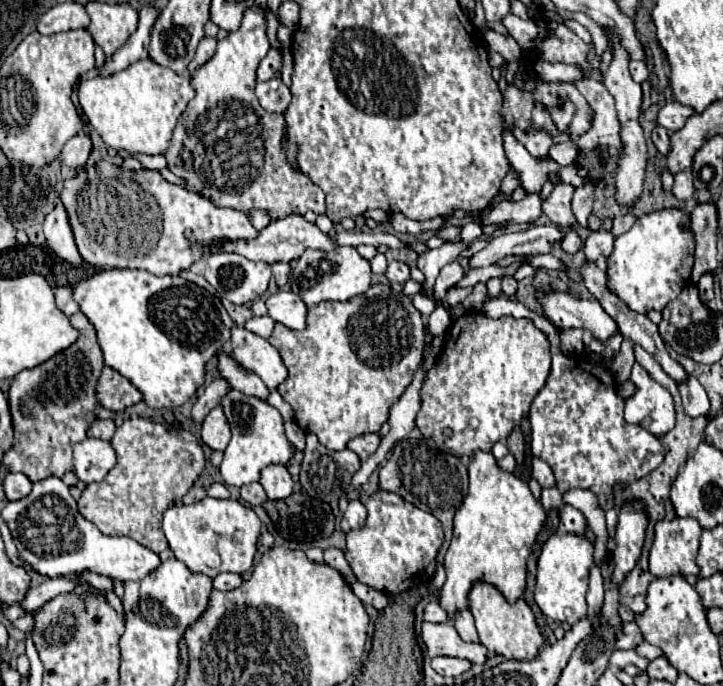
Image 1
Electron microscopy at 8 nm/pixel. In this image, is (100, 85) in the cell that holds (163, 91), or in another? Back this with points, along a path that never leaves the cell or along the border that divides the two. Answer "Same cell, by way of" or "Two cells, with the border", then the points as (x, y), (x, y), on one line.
Same cell, by way of (141, 102)

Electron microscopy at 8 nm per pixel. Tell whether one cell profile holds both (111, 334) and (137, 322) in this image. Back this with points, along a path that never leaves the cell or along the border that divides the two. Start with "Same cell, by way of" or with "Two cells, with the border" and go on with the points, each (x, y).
Same cell, by way of (118, 331)

